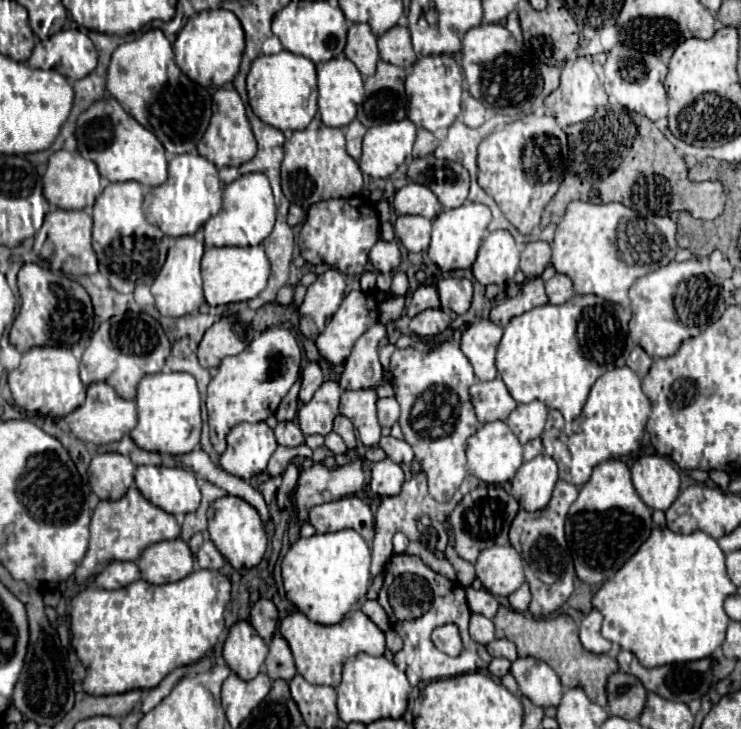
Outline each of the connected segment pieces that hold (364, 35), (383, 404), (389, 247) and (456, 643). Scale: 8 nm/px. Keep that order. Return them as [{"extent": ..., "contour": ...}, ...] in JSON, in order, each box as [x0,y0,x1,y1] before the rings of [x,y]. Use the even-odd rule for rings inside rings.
[{"extent":[344,24,378,78],"contour":[[[352,24],[348,30],[348,42],[344,48],[344,54],[348,60],[352,60],[358,68],[358,72],[368,78],[376,72],[378,64],[378,48],[376,48],[376,36],[370,32],[368,24]]]},{"extent":[376,398,400,426],"contour":[[[380,398],[376,404],[376,412],[378,412],[378,420],[380,426],[392,426],[398,422],[400,416],[400,406],[396,402],[396,398]]]},{"extent":[368,240,400,272],"contour":[[[378,240],[374,248],[368,254],[368,262],[374,266],[378,272],[392,272],[400,264],[400,250],[396,242],[384,242]]]},{"extent":[432,624,462,656],"contour":[[[448,624],[448,626],[440,626],[432,632],[432,640],[436,644],[438,650],[450,654],[450,656],[456,656],[460,654],[462,650],[462,642],[460,642],[460,636],[458,636],[458,628]]]}]

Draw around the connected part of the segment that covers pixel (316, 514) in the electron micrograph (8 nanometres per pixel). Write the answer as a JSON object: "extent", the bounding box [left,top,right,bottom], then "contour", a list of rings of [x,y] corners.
{"extent":[308,496,374,540],"contour":[[[346,496],[334,502],[326,502],[320,506],[314,506],[310,510],[308,522],[316,528],[316,532],[338,532],[344,528],[356,530],[366,540],[374,538],[374,516],[370,506],[356,498]]]}

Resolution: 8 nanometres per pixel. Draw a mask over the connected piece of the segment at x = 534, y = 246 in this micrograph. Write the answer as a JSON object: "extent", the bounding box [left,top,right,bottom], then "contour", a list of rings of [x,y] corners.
{"extent":[520,242,550,280],"contour":[[[530,242],[522,250],[520,270],[524,272],[524,276],[528,280],[532,280],[532,278],[538,278],[544,272],[548,262],[550,262],[550,244],[546,244],[546,242]]]}

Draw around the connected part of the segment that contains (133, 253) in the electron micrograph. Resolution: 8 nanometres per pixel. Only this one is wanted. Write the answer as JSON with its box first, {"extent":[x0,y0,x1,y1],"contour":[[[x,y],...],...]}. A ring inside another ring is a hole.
{"extent":[92,182,170,294],"contour":[[[118,182],[106,186],[94,204],[92,244],[98,254],[100,274],[110,280],[110,286],[124,294],[134,292],[138,280],[144,280],[146,284],[154,282],[164,264],[170,242],[158,226],[146,220],[142,200],[142,186],[138,182]]]}

